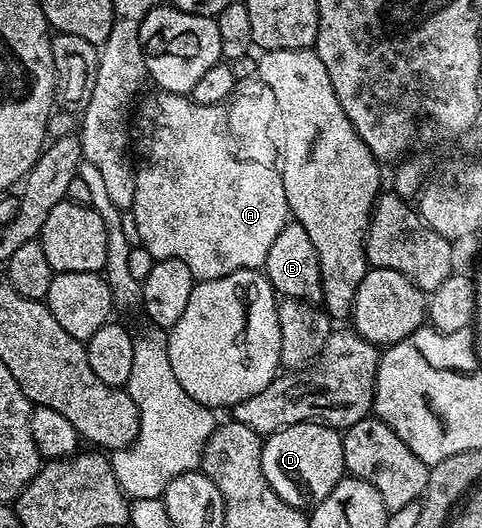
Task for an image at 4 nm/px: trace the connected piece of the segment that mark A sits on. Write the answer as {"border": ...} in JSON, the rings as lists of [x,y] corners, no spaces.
{"border":[[[156,92],[153,98],[146,98],[143,99],[143,102],[145,101],[144,107],[142,107],[142,102],[138,110],[138,122],[140,118],[141,130],[140,138],[144,141],[144,163],[141,166],[139,163],[135,167],[136,187],[134,188],[134,204],[130,211],[130,222],[132,226],[133,224],[136,225],[136,234],[140,237],[141,244],[148,249],[150,259],[177,258],[182,260],[190,268],[194,278],[202,282],[221,278],[230,272],[255,270],[263,267],[266,260],[266,252],[270,252],[270,244],[274,244],[274,239],[278,237],[278,232],[282,232],[282,228],[290,220],[286,188],[279,169],[273,168],[271,170],[270,167],[263,166],[260,162],[243,162],[232,151],[232,146],[228,143],[230,135],[226,124],[226,110],[223,105],[203,106],[183,94],[166,94],[163,92]]]}

